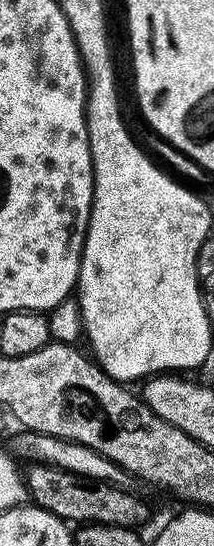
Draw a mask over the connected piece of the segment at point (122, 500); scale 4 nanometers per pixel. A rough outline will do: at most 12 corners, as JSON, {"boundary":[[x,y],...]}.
{"boundary":[[28,463],[37,508],[76,525],[142,529],[151,508],[126,487]]}

